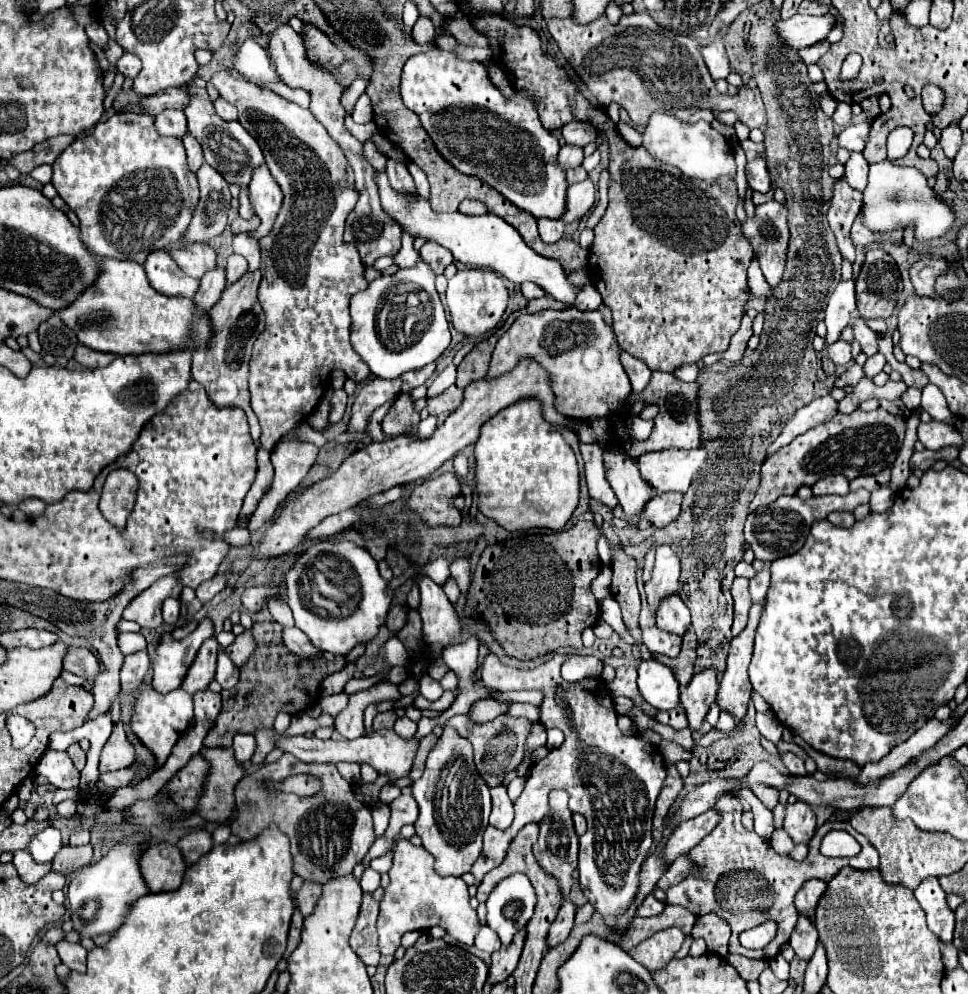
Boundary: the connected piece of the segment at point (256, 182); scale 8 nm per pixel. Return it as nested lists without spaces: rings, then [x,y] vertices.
[[[260,166],[254,170],[252,182],[248,186],[248,194],[250,194],[250,204],[256,216],[262,220],[262,224],[252,232],[252,236],[264,238],[272,230],[274,218],[282,208],[282,190],[272,178],[270,170],[266,166]]]

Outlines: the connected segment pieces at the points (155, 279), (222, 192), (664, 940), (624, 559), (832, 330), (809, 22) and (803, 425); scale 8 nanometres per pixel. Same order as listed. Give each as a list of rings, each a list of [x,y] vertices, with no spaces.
[[[158,250],[150,254],[144,262],[144,270],[154,290],[166,296],[188,296],[192,298],[198,292],[200,280],[184,274],[178,264],[168,256],[166,250]]]
[[[204,162],[196,176],[200,184],[200,202],[186,234],[180,240],[182,244],[208,242],[210,238],[222,234],[222,230],[226,228],[226,216],[232,200],[228,182],[210,164]]]
[[[664,928],[660,932],[656,932],[654,936],[642,940],[632,952],[630,956],[640,962],[642,966],[646,966],[650,972],[656,972],[660,968],[664,968],[674,954],[680,950],[684,942],[684,932],[680,928]]]
[[[620,552],[620,556],[614,556],[612,572],[612,596],[622,606],[624,624],[628,630],[638,630],[640,594],[636,588],[636,560]]]
[[[854,278],[840,280],[836,290],[832,292],[826,306],[826,342],[832,344],[840,338],[840,332],[852,322],[852,314],[856,312],[856,296],[854,296]]]
[[[794,14],[792,18],[778,22],[778,30],[786,44],[790,44],[794,50],[800,50],[820,40],[826,40],[830,30],[834,28],[834,22],[836,20],[832,14],[806,16],[806,18],[800,18],[800,14]]]
[[[832,396],[816,398],[816,400],[810,402],[808,406],[800,408],[800,410],[782,426],[782,432],[778,434],[778,438],[768,446],[766,456],[774,454],[778,448],[790,444],[796,436],[808,432],[810,428],[828,422],[836,412],[838,412],[838,408],[836,408],[836,400],[834,400]]]

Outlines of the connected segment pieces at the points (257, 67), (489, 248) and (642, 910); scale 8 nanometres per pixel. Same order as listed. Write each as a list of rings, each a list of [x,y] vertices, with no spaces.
[[[246,38],[242,44],[238,44],[238,48],[232,54],[232,64],[238,74],[242,74],[258,88],[264,88],[264,84],[270,82],[282,82],[266,50],[254,38]]]
[[[376,170],[374,172],[374,182],[378,186],[382,210],[390,214],[414,240],[424,240],[424,242],[436,242],[438,246],[444,246],[452,252],[454,260],[466,264],[466,266],[476,266],[476,268],[492,268],[496,274],[512,280],[514,284],[522,282],[534,282],[542,290],[546,290],[554,300],[564,302],[568,306],[574,304],[576,296],[582,292],[580,286],[572,284],[566,270],[562,264],[558,264],[554,258],[546,258],[536,254],[524,240],[522,236],[502,218],[496,214],[482,214],[482,216],[466,216],[460,212],[434,212],[430,202],[418,194],[400,194],[396,192],[388,178],[386,172]]]
[[[650,894],[650,896],[638,906],[638,912],[636,912],[636,914],[638,914],[638,916],[644,916],[644,918],[646,918],[646,916],[658,916],[658,914],[662,914],[664,906],[666,906],[664,902],[658,902],[658,900]]]

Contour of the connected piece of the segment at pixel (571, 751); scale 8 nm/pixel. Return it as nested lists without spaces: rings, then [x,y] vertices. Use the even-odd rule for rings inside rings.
[[[488,654],[484,660],[484,670],[482,670],[482,682],[490,690],[542,690],[544,700],[538,706],[540,712],[540,724],[544,728],[560,728],[566,736],[564,744],[556,750],[551,750],[548,755],[538,760],[530,768],[530,776],[526,780],[526,788],[514,802],[514,822],[508,830],[496,830],[492,826],[486,828],[484,832],[484,854],[486,858],[478,858],[472,866],[472,874],[476,878],[476,884],[482,882],[482,878],[496,866],[502,864],[510,840],[522,830],[526,824],[534,822],[540,824],[542,818],[550,816],[550,806],[548,806],[548,794],[550,790],[566,790],[570,794],[570,810],[580,812],[588,820],[588,830],[584,836],[580,836],[580,858],[578,858],[578,872],[580,872],[580,886],[582,892],[586,894],[588,902],[596,906],[596,910],[610,922],[610,918],[616,918],[620,912],[624,912],[630,902],[634,900],[636,888],[638,888],[638,872],[652,848],[652,816],[654,816],[654,804],[656,798],[662,790],[664,778],[666,778],[666,764],[656,750],[656,746],[642,742],[636,734],[624,736],[618,726],[616,726],[616,710],[612,696],[606,690],[606,684],[600,678],[582,678],[578,682],[566,682],[560,676],[560,666],[570,658],[570,654],[554,654],[546,664],[540,664],[536,668],[520,670],[514,666],[506,666],[500,662],[496,654]]]

